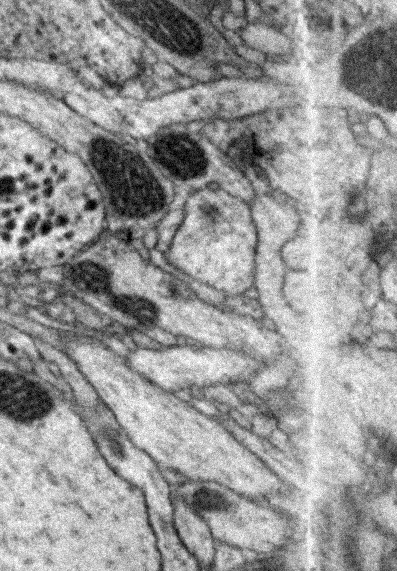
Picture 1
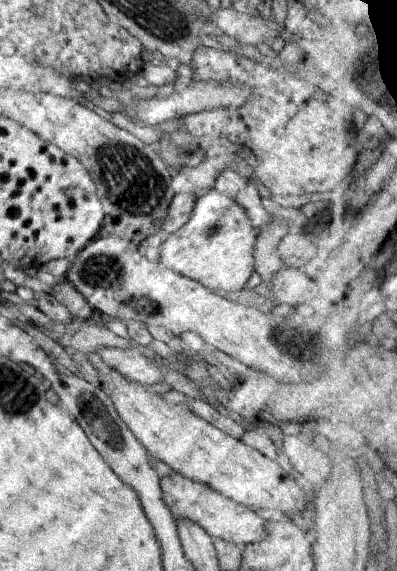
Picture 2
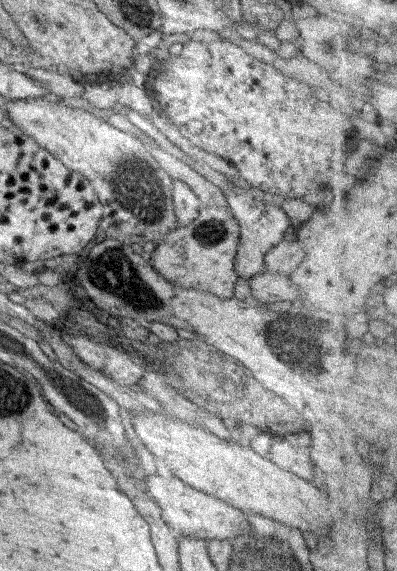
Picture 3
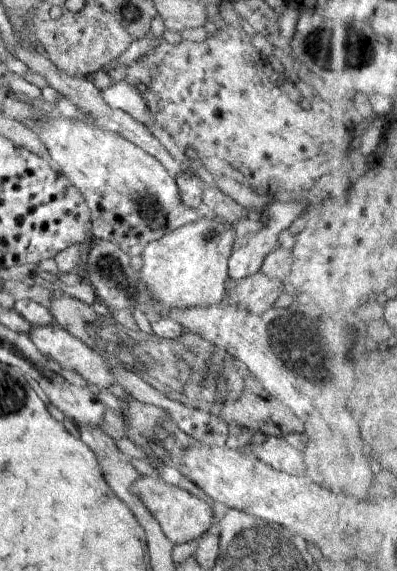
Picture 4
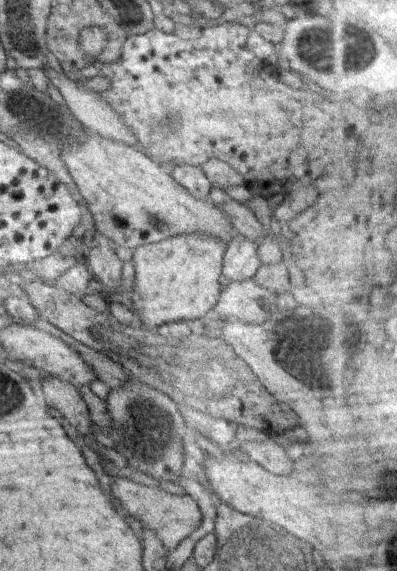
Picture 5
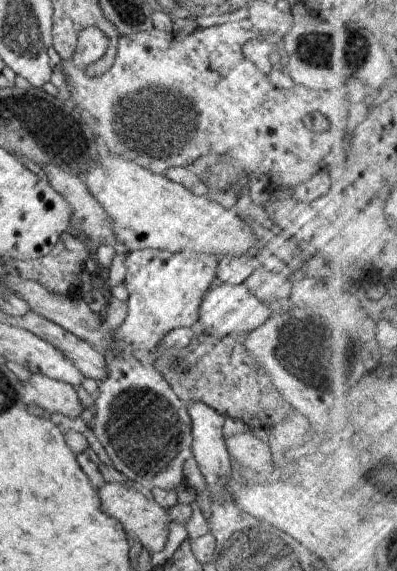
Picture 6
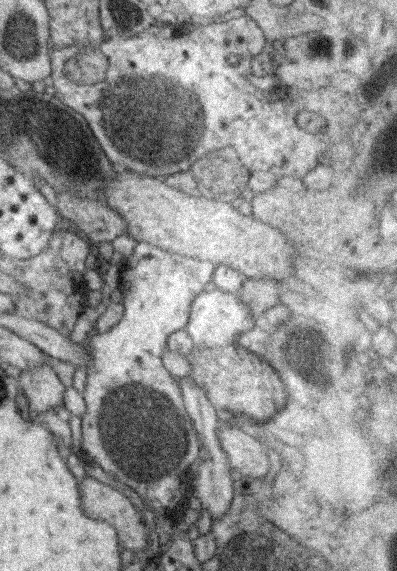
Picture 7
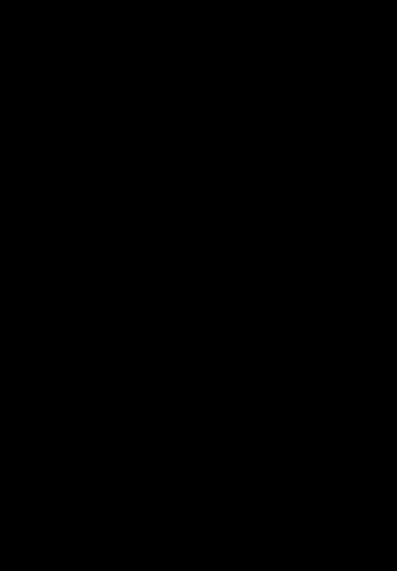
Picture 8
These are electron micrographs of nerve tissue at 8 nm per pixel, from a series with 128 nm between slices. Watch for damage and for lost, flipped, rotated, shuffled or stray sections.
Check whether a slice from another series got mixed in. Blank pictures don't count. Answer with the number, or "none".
none

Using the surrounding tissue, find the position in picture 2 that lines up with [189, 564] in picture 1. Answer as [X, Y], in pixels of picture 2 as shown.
[189, 558]

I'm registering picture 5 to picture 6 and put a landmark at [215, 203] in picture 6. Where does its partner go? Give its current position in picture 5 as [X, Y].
[215, 203]

